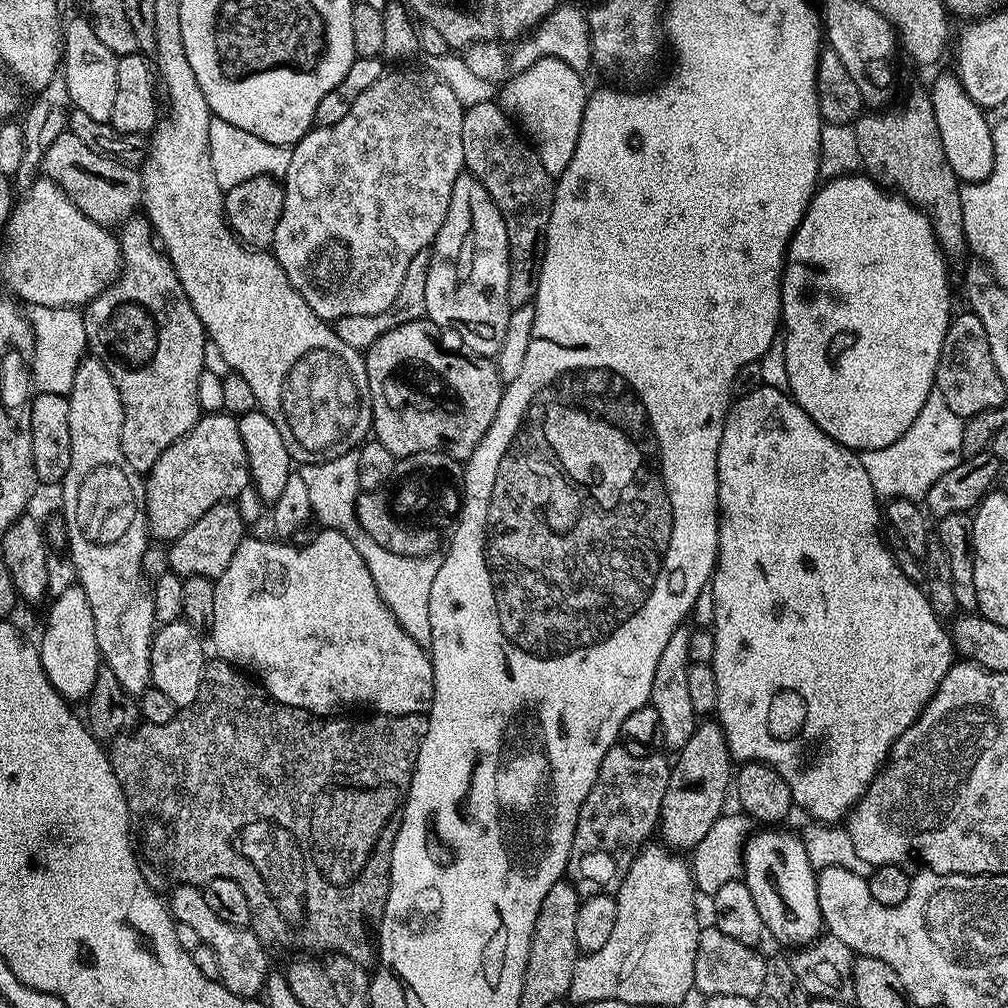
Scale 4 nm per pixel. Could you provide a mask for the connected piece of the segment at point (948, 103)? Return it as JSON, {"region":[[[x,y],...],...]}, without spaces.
{"region":[[[954,74],[940,76],[930,87],[934,122],[938,122],[938,134],[942,134],[942,150],[946,150],[946,162],[956,177],[964,184],[976,184],[990,174],[994,160],[992,124],[987,120],[985,109],[974,103],[962,82]]]}

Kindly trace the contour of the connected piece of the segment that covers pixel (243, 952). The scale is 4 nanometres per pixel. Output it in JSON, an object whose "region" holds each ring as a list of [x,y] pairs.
{"region":[[[181,883],[171,892],[173,894],[168,898],[169,912],[174,920],[193,927],[201,943],[214,950],[220,965],[220,982],[239,997],[257,997],[263,991],[270,971],[268,956],[261,942],[263,939],[249,927],[238,927],[223,922],[206,902],[203,891],[197,885]]]}

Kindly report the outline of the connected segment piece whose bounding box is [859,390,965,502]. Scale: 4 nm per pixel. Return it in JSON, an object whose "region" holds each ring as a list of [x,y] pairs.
{"region":[[[933,391],[926,398],[926,406],[918,410],[918,418],[910,422],[910,430],[898,438],[898,442],[890,442],[890,446],[860,452],[862,466],[866,466],[866,475],[870,478],[870,486],[874,486],[877,497],[887,502],[898,497],[907,500],[923,501],[925,494],[946,474],[946,470],[954,470],[965,455],[962,450],[962,430],[964,420],[946,403],[942,394]]]}

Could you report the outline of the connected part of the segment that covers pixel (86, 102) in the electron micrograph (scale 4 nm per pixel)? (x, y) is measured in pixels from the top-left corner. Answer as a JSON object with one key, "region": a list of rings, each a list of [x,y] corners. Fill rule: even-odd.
{"region":[[[76,16],[62,28],[64,51],[62,75],[70,94],[72,108],[87,113],[100,123],[109,123],[114,110],[114,93],[118,90],[118,57],[94,34],[92,21]]]}

